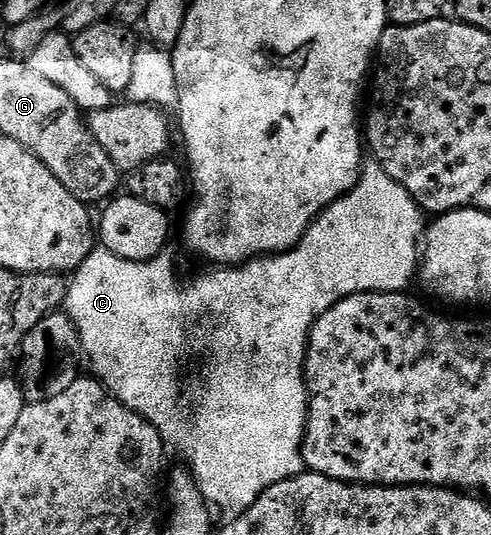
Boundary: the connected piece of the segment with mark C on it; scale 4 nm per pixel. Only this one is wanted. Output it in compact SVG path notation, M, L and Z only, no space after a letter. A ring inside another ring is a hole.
M375 162L365 163L364 168L360 171L360 181L354 186L354 190L350 190L342 198L338 198L331 206L324 209L320 213L320 217L314 221L312 225L306 230L306 234L301 238L299 242L296 243L295 248L291 248L288 252L278 252L271 256L261 256L259 258L253 258L243 264L238 264L235 266L212 266L209 267L209 272L204 272L201 276L196 276L193 280L179 280L176 277L176 264L172 261L170 253L163 252L156 256L152 260L122 260L119 256L116 256L112 252L107 250L93 250L93 252L80 263L79 268L76 269L74 275L71 277L70 283L68 285L68 299L66 301L66 314L75 322L76 328L79 330L80 336L80 347L83 357L86 361L86 366L91 370L89 372L95 379L103 382L110 389L113 396L117 400L121 400L126 407L133 408L143 420L149 420L153 426L158 430L158 434L165 442L165 445L169 449L172 448L185 460L187 467L190 469L196 484L200 488L200 495L208 501L209 505L221 508L225 512L225 517L235 518L241 516L244 511L250 506L254 506L254 502L258 502L258 498L267 488L274 486L278 482L282 482L286 478L291 476L297 476L298 473L305 471L304 466L304 433L308 431L308 386L306 383L306 361L308 358L308 333L311 332L314 322L322 314L326 314L326 310L330 310L335 306L339 300L344 300L348 296L354 295L356 292L403 292L405 290L411 289L411 284L413 280L417 279L418 269L420 267L420 262L422 259L422 241L424 238L424 233L426 231L426 216L422 211L419 204L416 203L416 199L413 196L409 196L408 192L405 190L401 184L394 182L394 178L390 178L390 174L386 174L386 170L382 170L382 166ZM192 400L200 400L192 408Z

